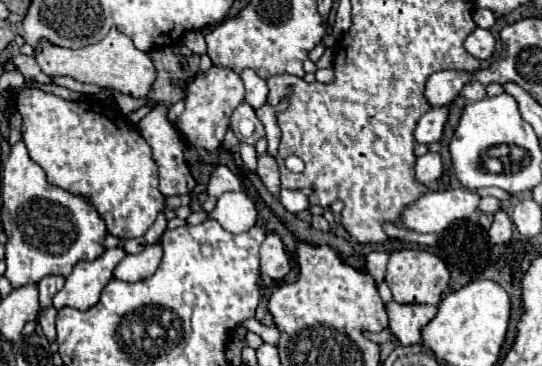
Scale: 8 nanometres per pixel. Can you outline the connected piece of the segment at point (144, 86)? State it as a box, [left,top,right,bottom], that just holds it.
[34,28,156,98]

